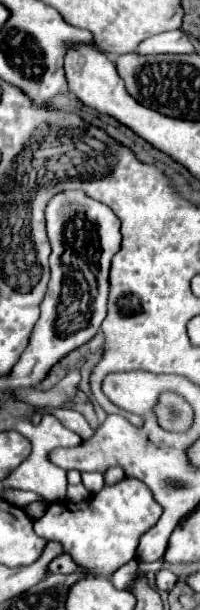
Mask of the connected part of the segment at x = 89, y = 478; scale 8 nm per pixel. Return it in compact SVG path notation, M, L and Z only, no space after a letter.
M82 473L82 483L90 493L98 493L104 487L100 473Z

